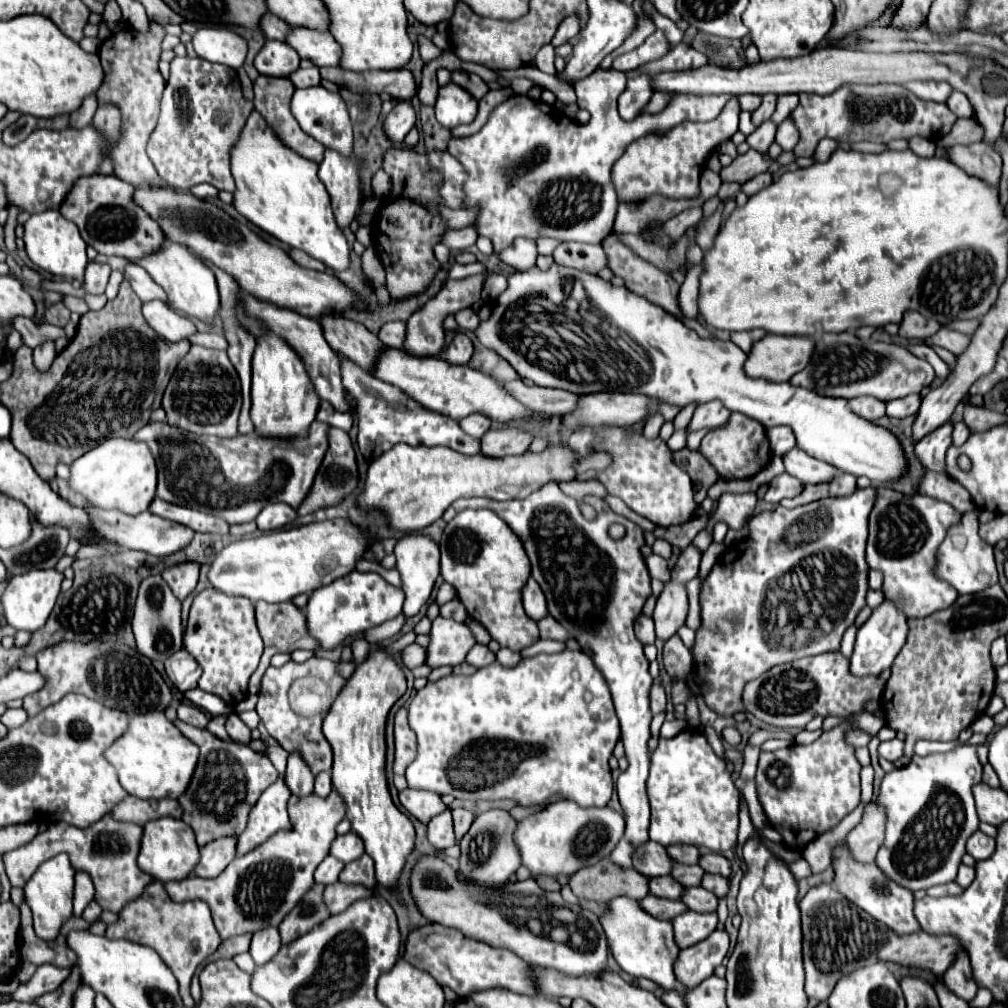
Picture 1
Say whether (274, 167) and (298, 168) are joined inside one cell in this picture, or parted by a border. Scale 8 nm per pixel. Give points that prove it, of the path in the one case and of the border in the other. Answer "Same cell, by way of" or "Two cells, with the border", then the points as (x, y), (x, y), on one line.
Same cell, by way of (285, 172)

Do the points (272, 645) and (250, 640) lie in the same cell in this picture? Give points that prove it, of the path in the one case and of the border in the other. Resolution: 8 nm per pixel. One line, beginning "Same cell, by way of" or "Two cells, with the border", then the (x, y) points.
Two cells, with the border (249, 695), (249, 679), (257, 670), (264, 653), (264, 643), (257, 627), (254, 602)

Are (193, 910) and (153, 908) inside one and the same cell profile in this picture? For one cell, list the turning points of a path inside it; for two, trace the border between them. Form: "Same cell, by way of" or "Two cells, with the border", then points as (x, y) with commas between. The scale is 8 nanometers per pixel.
Same cell, by way of (157, 926)

